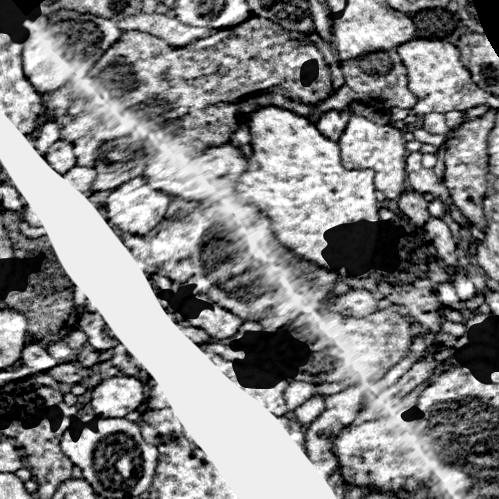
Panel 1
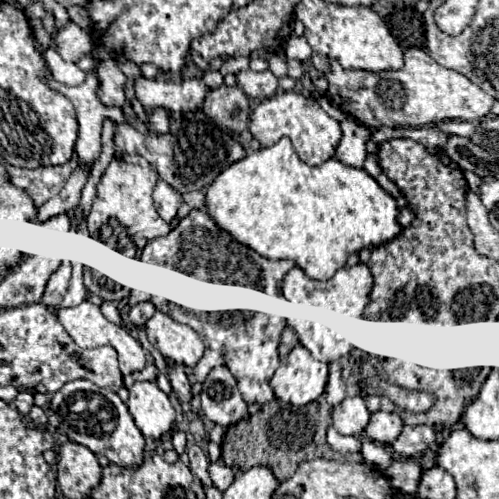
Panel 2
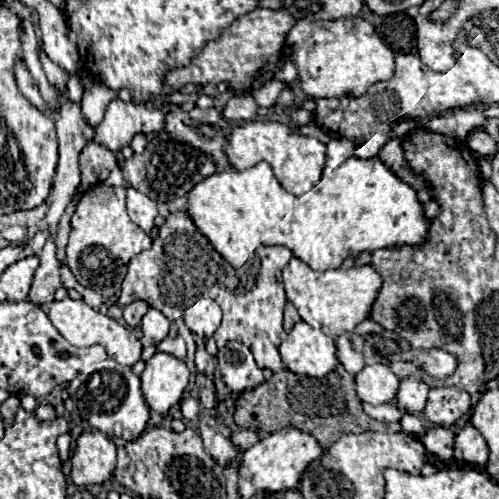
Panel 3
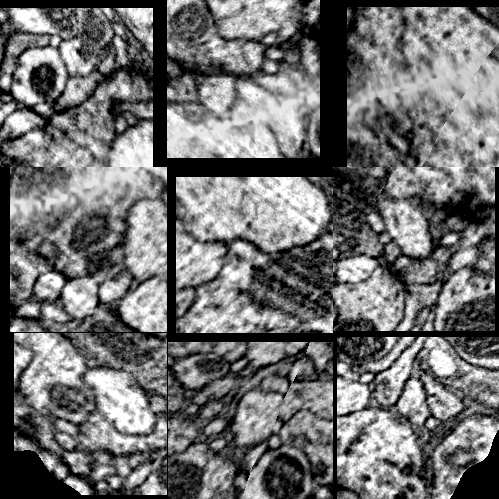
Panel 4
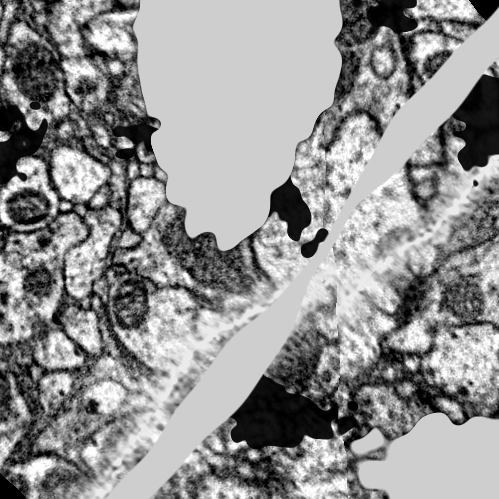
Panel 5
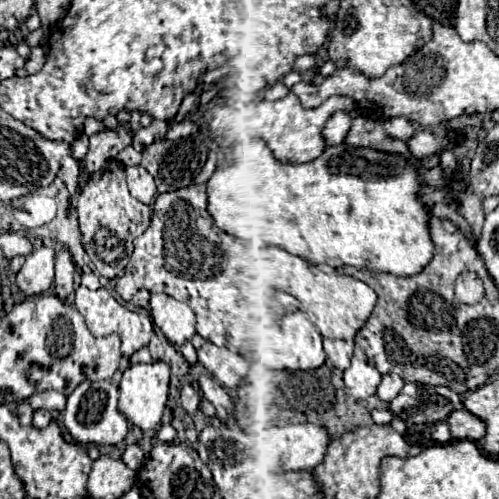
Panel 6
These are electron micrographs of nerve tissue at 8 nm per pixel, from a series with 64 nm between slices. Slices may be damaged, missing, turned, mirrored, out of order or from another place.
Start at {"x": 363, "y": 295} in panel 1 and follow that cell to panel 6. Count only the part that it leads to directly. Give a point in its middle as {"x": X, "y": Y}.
{"x": 140, "y": 184}

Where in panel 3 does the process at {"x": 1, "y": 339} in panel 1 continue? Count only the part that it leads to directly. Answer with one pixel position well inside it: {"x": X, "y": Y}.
{"x": 274, "y": 465}

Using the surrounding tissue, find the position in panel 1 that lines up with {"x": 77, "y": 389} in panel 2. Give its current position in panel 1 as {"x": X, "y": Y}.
{"x": 144, "y": 461}

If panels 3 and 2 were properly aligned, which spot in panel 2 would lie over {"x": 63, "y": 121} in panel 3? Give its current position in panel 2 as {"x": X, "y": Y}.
{"x": 79, "y": 99}

